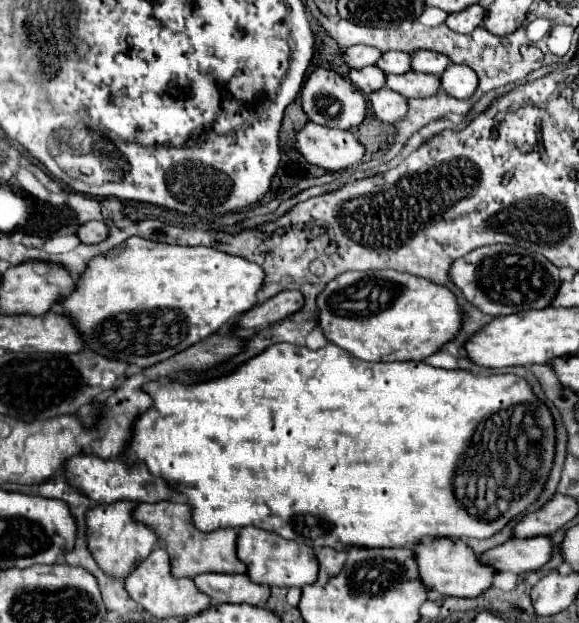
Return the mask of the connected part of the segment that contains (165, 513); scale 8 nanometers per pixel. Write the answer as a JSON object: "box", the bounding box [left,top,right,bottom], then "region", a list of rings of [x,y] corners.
{"box":[132,502,246,578],"region":[[[154,502],[154,504],[138,504],[132,512],[132,518],[148,528],[152,528],[162,542],[164,550],[170,556],[172,576],[174,578],[194,578],[204,572],[224,572],[224,574],[244,574],[246,566],[236,556],[236,530],[220,528],[214,532],[200,532],[190,522],[188,504],[178,502]]]}

